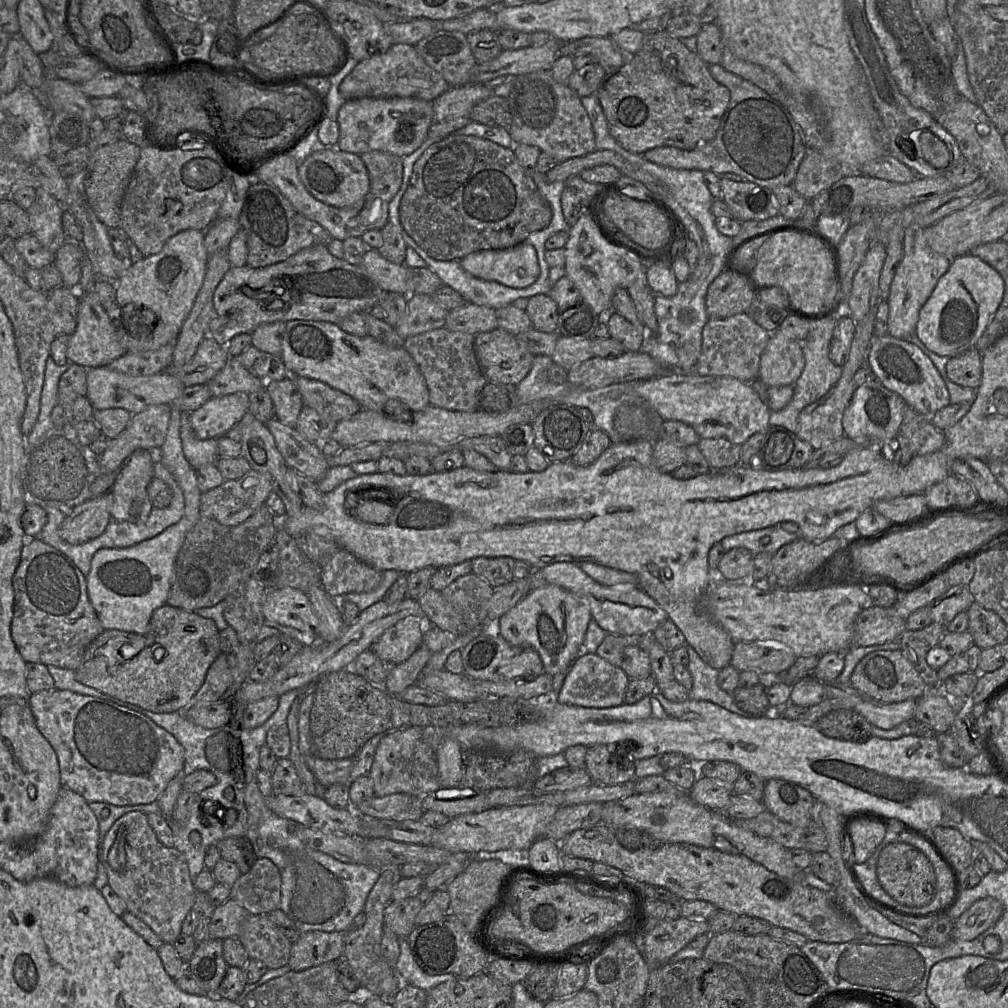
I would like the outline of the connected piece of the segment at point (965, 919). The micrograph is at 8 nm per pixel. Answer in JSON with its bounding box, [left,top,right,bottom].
[952,897,1003,941]

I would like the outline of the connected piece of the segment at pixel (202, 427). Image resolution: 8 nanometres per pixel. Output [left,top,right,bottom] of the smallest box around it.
[189,394,249,439]

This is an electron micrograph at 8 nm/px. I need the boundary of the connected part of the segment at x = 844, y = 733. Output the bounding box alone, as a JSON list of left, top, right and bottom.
[815,709,872,742]

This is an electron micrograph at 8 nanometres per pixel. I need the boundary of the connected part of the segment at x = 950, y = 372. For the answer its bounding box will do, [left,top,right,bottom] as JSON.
[946,349,982,389]

